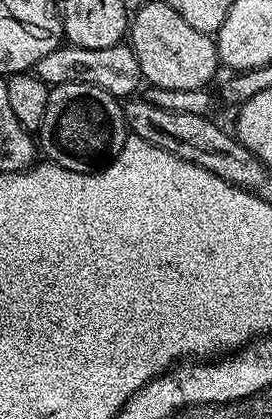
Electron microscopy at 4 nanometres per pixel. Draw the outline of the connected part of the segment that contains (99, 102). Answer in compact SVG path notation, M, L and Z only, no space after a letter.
M64 83L51 88L48 107L44 110L44 119L36 134L36 141L41 152L42 149L46 152L47 162L68 167L68 171L88 173L109 165L115 157L118 157L127 136L126 114L119 98L113 97L100 87L92 87L92 83Z

